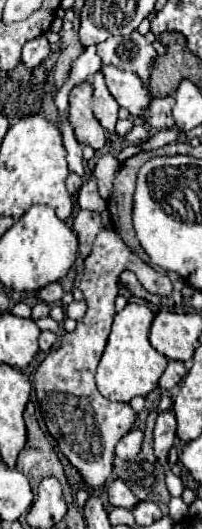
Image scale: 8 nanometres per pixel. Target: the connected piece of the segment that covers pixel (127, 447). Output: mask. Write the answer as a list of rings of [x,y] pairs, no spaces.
[[[129,431],[125,437],[121,437],[121,441],[117,443],[117,457],[131,461],[133,457],[137,457],[139,449],[141,449],[141,441],[143,441],[143,433],[137,431]]]

